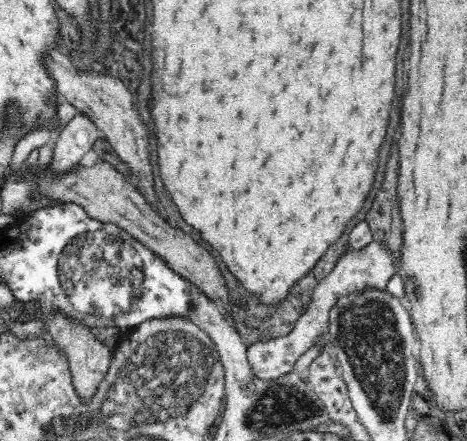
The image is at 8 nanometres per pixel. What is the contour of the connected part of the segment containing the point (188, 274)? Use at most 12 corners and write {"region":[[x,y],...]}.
{"region":[[110,163],[41,174],[34,193],[118,225],[232,322],[214,257]]}

